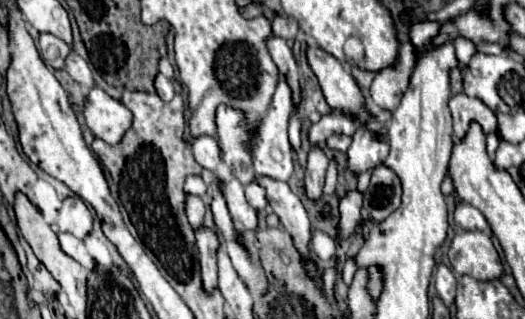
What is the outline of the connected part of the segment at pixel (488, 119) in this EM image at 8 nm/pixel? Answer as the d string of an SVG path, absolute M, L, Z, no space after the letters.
M458 93L450 99L450 111L454 119L454 137L460 141L466 137L470 123L478 123L486 135L498 133L498 121L490 107L486 107L480 99L468 97L466 93Z

